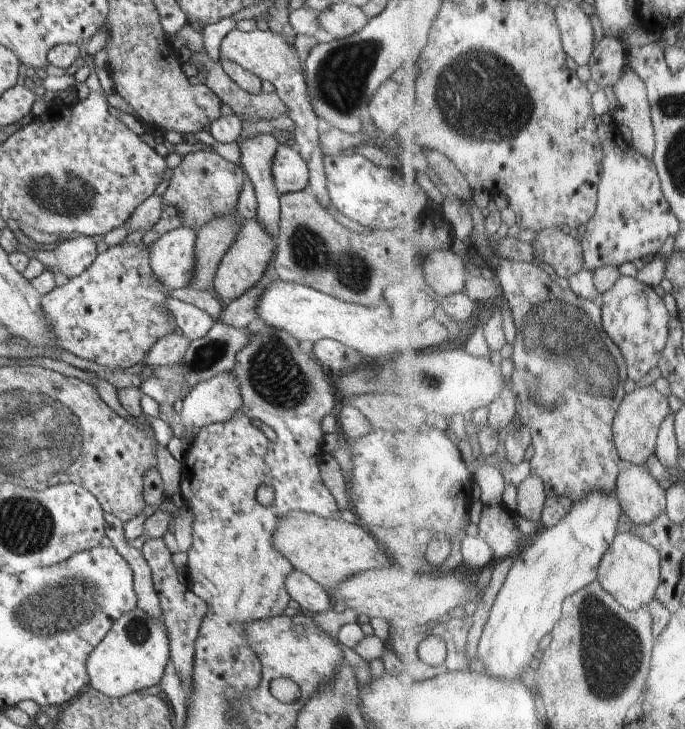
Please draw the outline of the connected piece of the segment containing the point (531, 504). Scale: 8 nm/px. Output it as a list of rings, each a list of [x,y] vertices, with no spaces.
[[[533,474],[518,487],[517,512],[523,518],[541,524],[548,502],[547,484],[540,475]]]

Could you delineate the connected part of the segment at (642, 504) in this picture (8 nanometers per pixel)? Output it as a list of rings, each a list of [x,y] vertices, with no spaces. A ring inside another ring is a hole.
[[[646,465],[624,466],[616,499],[635,524],[654,522],[667,511],[668,489],[658,482]]]

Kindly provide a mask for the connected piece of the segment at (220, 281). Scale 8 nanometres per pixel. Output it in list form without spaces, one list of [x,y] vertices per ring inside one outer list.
[[[255,218],[246,220],[238,232],[238,238],[234,244],[226,250],[226,254],[220,259],[215,272],[212,290],[219,300],[238,300],[242,294],[256,286],[267,270],[268,264],[273,260],[277,250],[277,241],[260,226]]]

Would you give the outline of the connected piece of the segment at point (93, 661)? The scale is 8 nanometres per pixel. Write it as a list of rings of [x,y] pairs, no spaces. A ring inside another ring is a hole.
[[[142,609],[127,612],[89,654],[86,661],[89,687],[106,696],[120,698],[156,686],[170,661],[169,650],[169,634],[162,621],[148,616]]]

